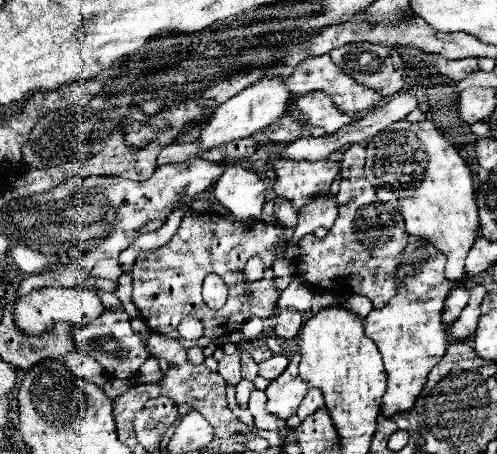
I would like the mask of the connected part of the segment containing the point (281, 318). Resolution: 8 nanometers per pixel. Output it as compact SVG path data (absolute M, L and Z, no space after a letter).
M280 310L274 316L274 330L276 336L284 338L284 340L292 340L298 336L304 320L308 320L308 316L312 316L310 312L298 312L298 310Z

